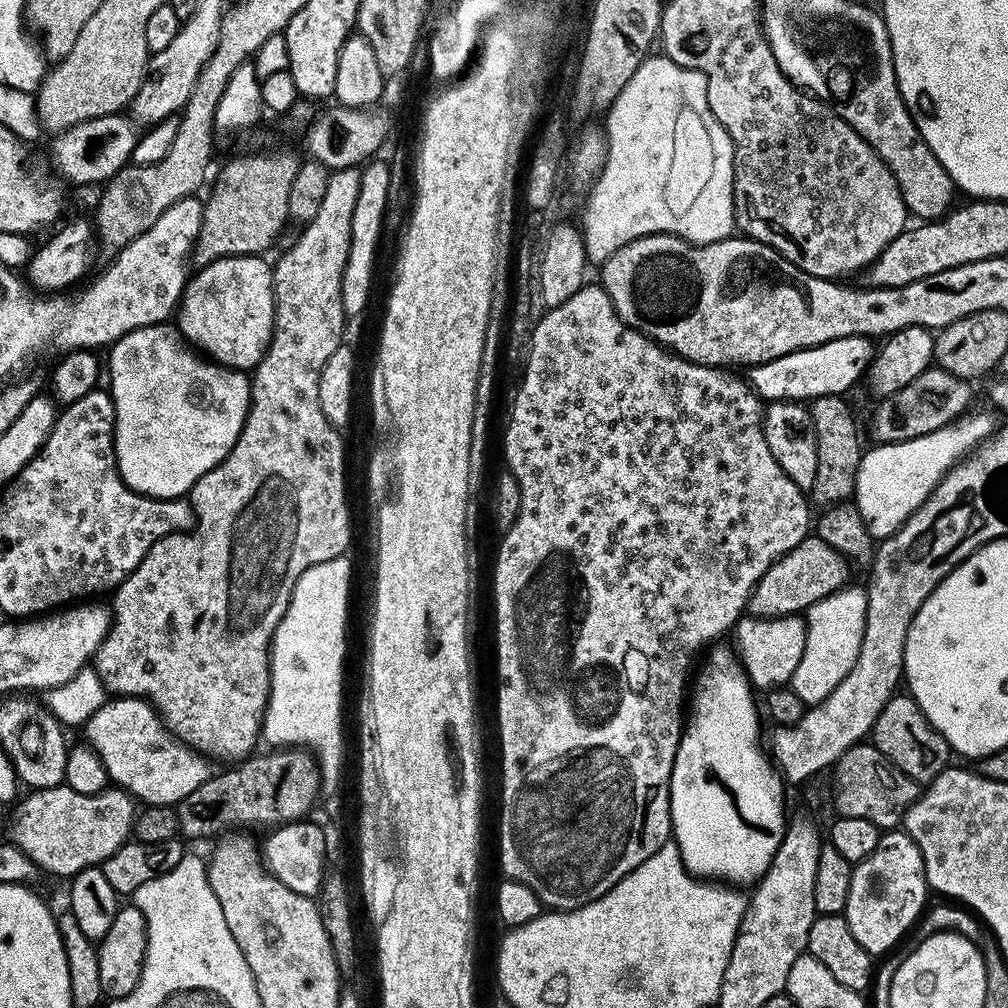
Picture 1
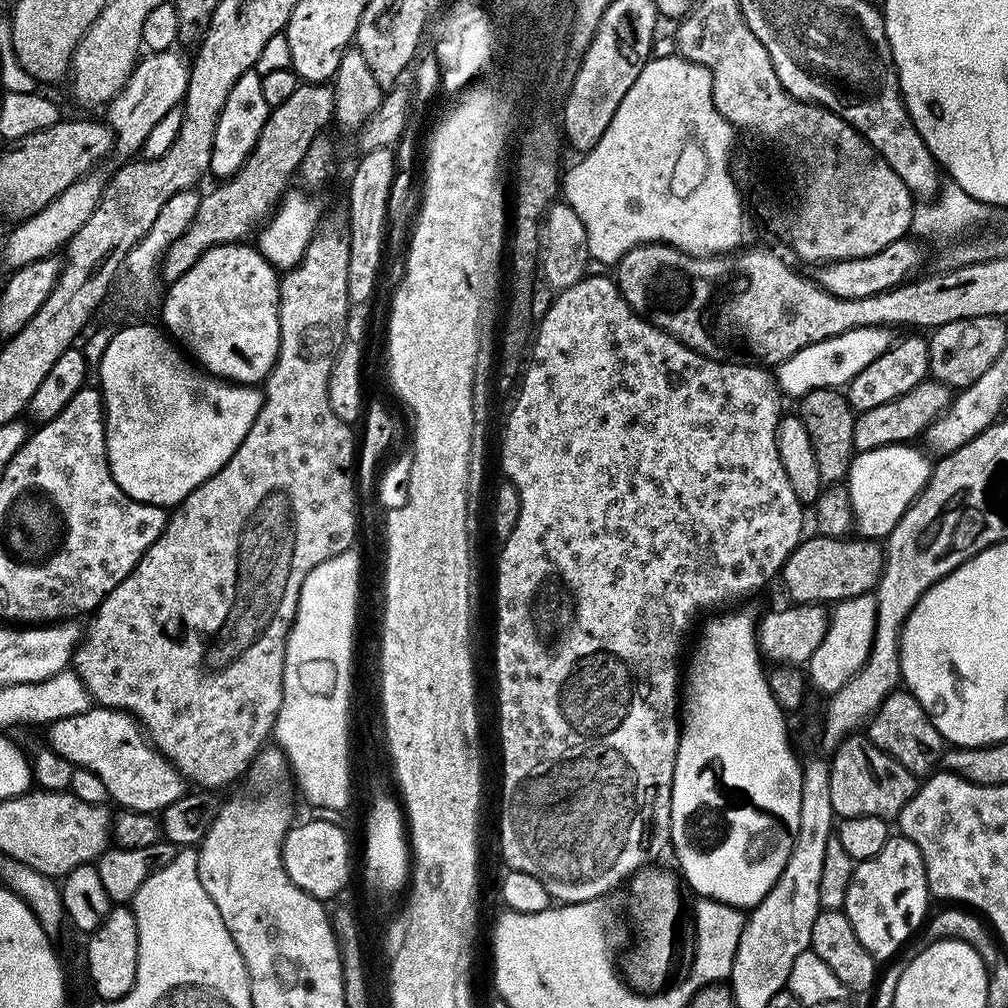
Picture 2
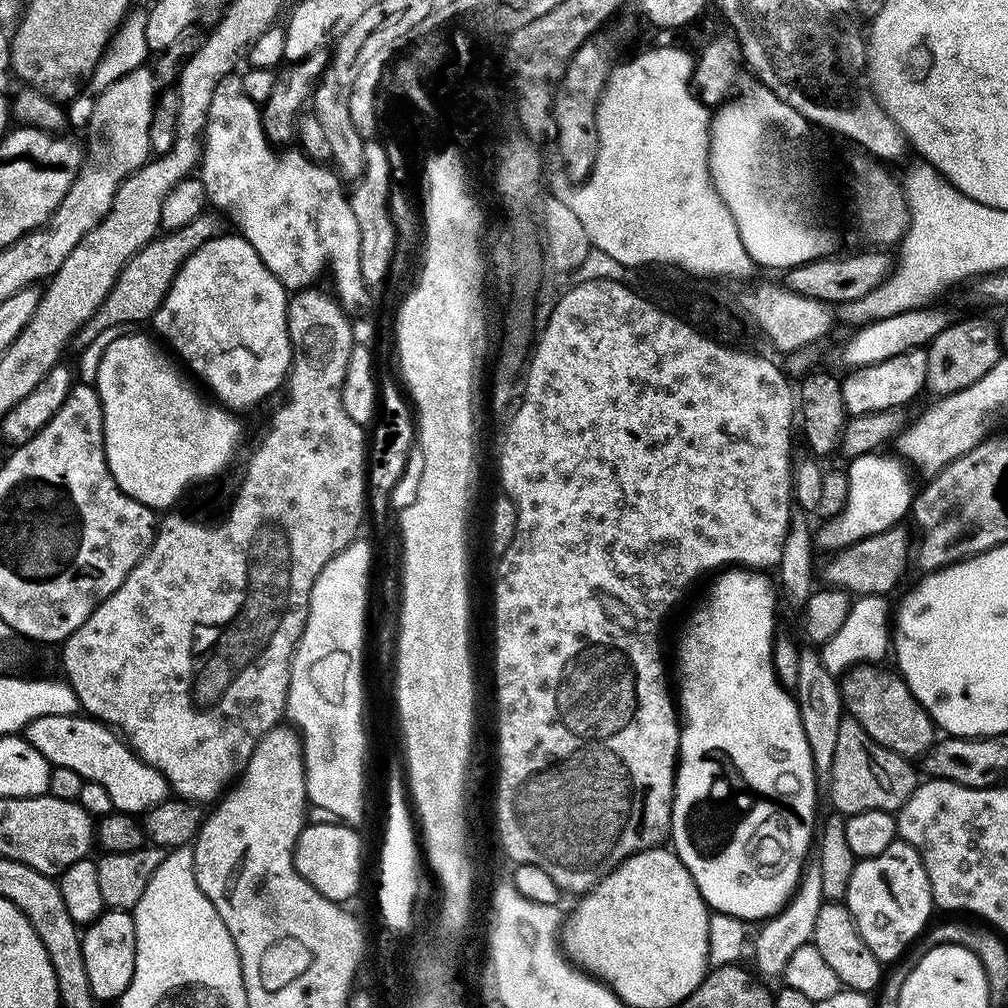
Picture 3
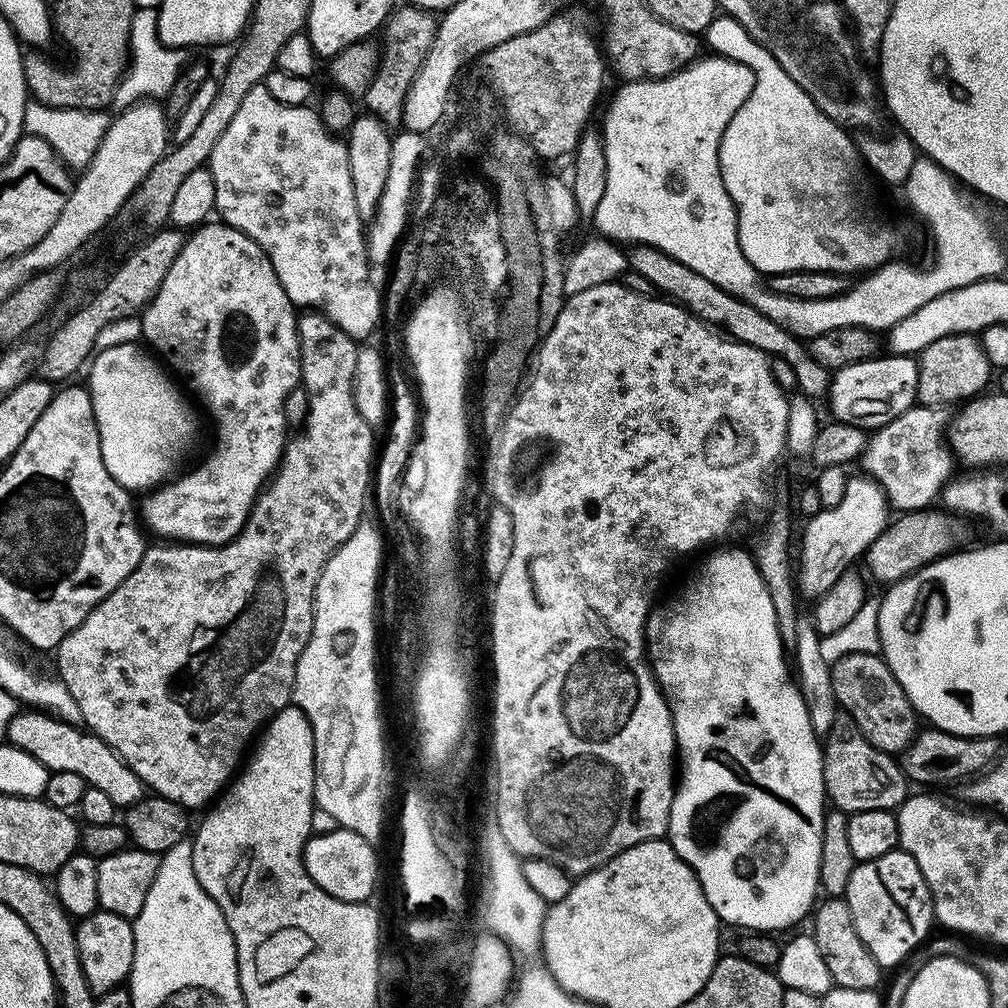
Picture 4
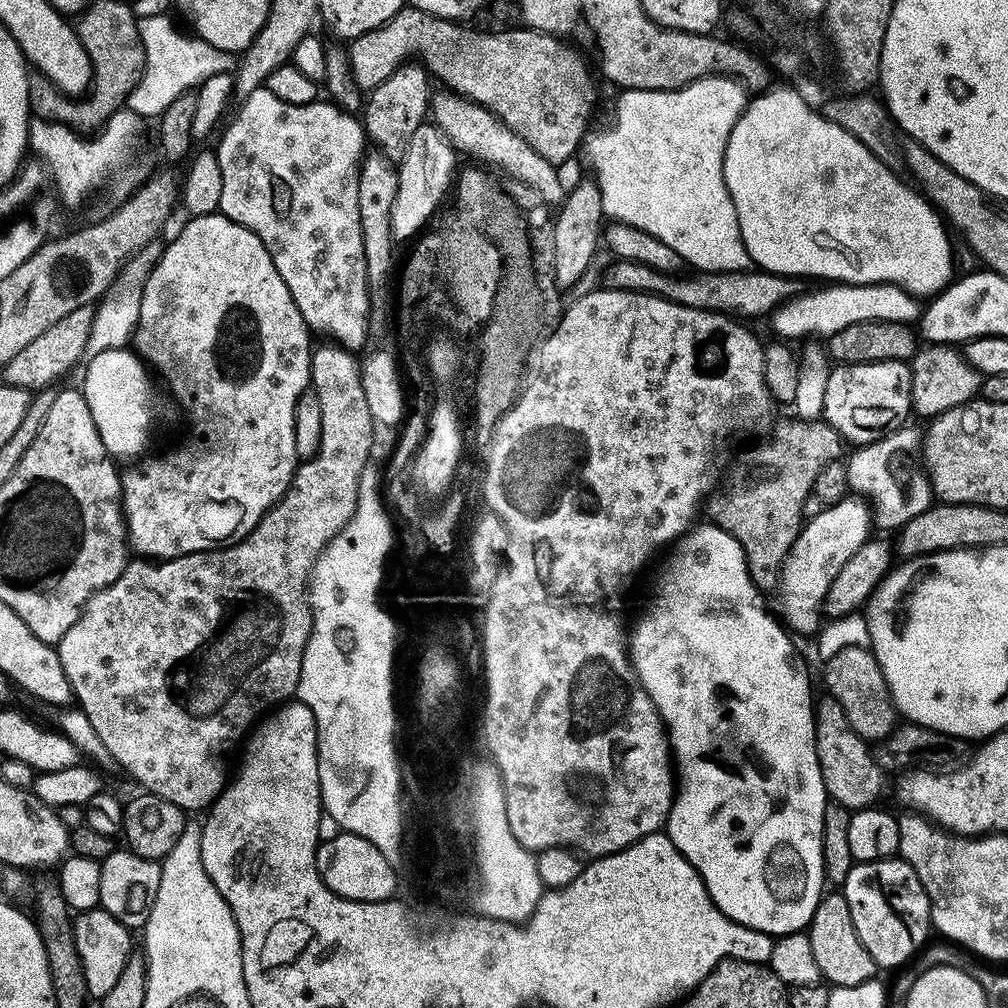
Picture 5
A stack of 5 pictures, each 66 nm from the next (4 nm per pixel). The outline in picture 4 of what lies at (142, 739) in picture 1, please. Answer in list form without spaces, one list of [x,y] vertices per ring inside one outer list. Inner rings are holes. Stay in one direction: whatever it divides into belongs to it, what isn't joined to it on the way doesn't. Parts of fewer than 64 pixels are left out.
[[[17,711],[16,716],[10,718],[8,723],[6,740],[18,750],[26,750],[26,754],[38,758],[38,762],[42,762],[42,766],[46,766],[49,773],[78,774],[87,787],[103,790],[109,796],[110,802],[116,804],[117,809],[129,808],[146,795],[145,786],[138,774],[134,774],[134,770],[130,770],[130,766],[126,766],[123,758],[110,746],[106,746],[106,742],[102,742],[91,732],[81,731],[77,725],[68,724],[45,711]]]

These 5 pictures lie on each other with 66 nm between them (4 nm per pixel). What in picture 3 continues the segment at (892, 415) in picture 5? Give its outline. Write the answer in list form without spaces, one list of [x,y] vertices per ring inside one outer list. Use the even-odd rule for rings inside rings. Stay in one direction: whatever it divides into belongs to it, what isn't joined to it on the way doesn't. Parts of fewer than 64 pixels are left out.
[[[923,347],[912,348],[906,353],[888,358],[886,361],[864,367],[853,367],[841,379],[842,402],[844,411],[849,417],[874,414],[891,408],[903,409],[904,404],[914,399],[926,388],[926,358],[927,351]]]

